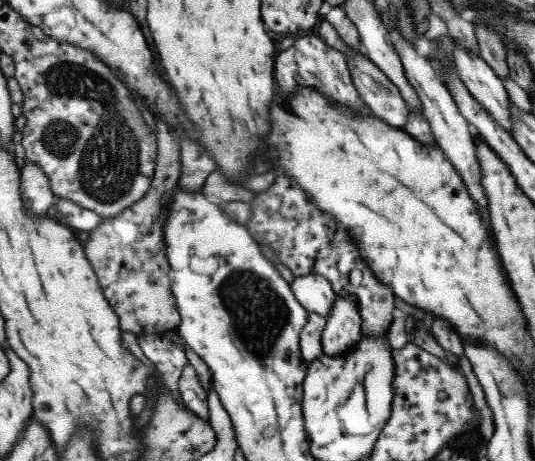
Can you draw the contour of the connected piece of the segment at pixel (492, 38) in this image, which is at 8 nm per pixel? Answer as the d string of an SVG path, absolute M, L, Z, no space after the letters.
M481 22L481 24L475 25L474 35L477 39L479 57L493 69L497 78L504 79L507 77L508 68L505 59L507 49L503 46L499 32L495 32L495 28L487 28Z

